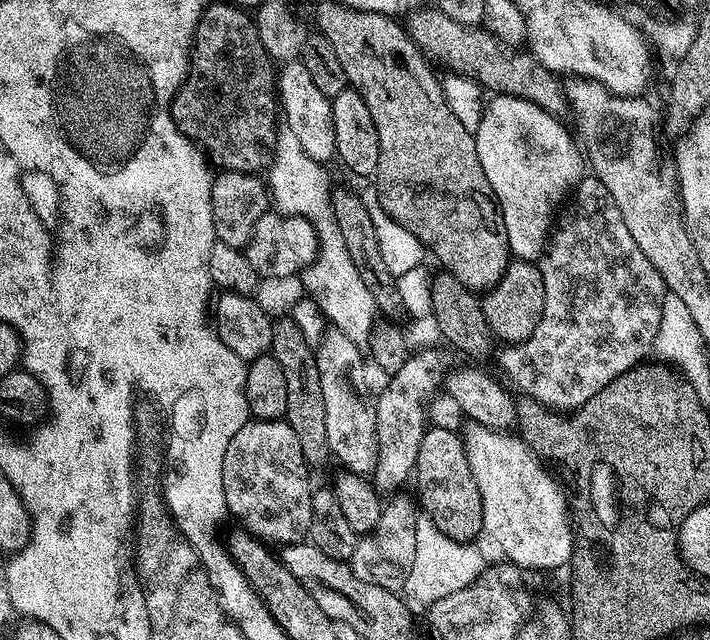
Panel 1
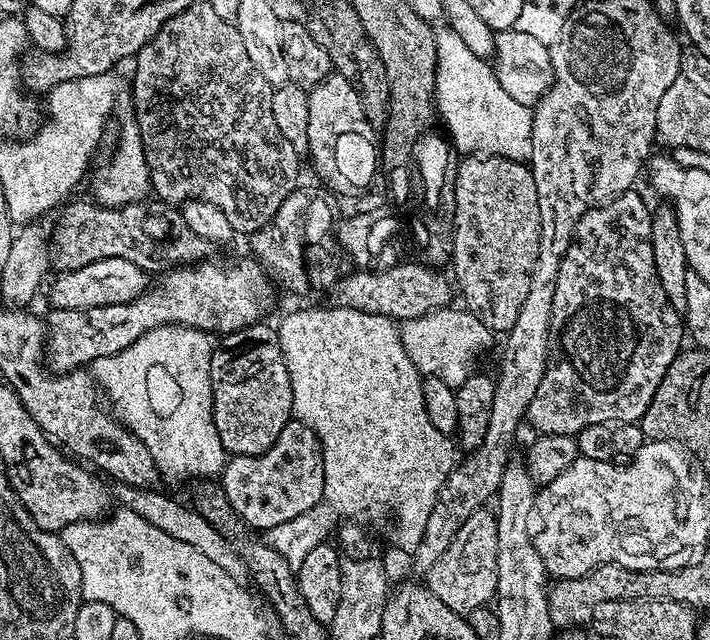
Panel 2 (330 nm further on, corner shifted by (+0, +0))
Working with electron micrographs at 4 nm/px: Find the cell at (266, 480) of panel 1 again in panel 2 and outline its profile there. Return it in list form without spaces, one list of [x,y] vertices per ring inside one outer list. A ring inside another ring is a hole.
[[[295,418],[278,434],[274,446],[260,456],[233,456],[224,465],[222,483],[230,506],[249,529],[267,530],[306,514],[322,498],[324,463],[320,440],[301,420]]]

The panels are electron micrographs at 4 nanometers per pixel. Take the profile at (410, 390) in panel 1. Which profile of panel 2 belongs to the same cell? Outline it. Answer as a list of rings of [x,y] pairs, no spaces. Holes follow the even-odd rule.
[[[629,190],[608,201],[607,204],[591,208],[586,214],[582,214],[582,218],[576,223],[576,228],[572,232],[572,241],[562,258],[556,281],[552,284],[554,298],[552,299],[550,348],[555,359],[549,363],[548,369],[544,372],[542,382],[538,386],[538,394],[534,394],[526,417],[527,423],[529,425],[532,423],[537,428],[535,430],[537,433],[545,436],[575,437],[586,426],[594,426],[598,422],[620,420],[623,416],[632,416],[639,422],[646,414],[670,362],[674,362],[674,358],[682,350],[682,345],[686,340],[685,321],[682,319],[682,314],[674,310],[666,290],[662,290],[662,282],[658,282],[658,270],[654,270],[654,246],[650,246],[651,221],[652,212],[644,205],[643,198],[636,193],[636,190]]]

